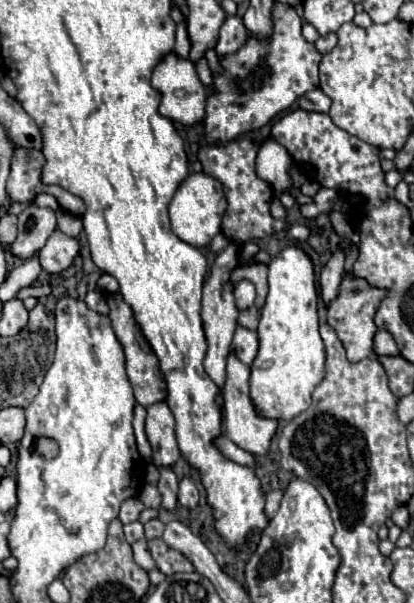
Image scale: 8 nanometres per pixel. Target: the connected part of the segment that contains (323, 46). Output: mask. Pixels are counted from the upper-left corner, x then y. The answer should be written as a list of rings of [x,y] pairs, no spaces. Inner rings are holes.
[[[335,33],[321,35],[321,37],[317,39],[317,43],[315,43],[315,47],[317,47],[319,53],[329,53],[335,45],[337,45],[337,35],[335,35]]]

